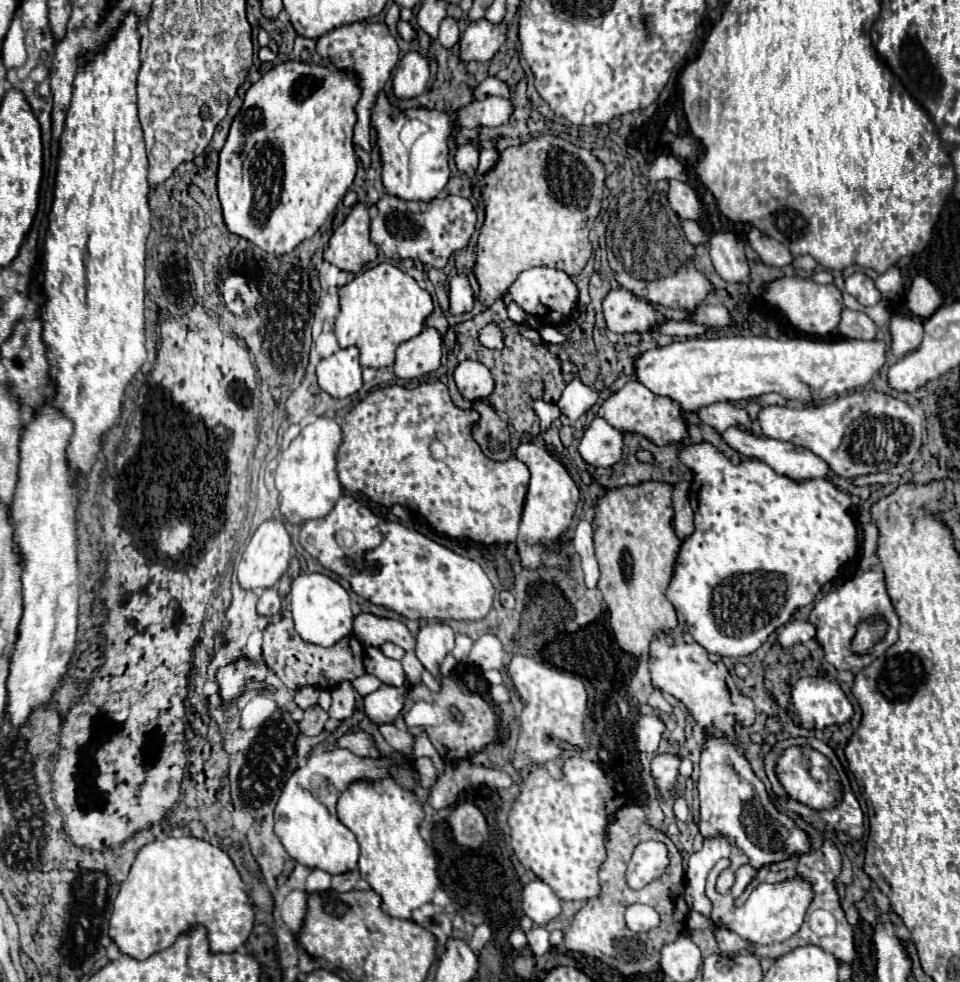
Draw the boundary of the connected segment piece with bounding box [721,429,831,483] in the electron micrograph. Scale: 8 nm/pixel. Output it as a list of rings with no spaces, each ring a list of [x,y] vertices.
[[[727,429],[721,437],[731,449],[739,451],[745,457],[755,457],[755,459],[765,461],[779,475],[785,475],[785,477],[789,477],[793,481],[801,483],[801,481],[809,481],[809,479],[825,479],[825,481],[831,479],[829,465],[819,455],[815,455],[813,451],[809,451],[805,447],[799,447],[799,445],[793,445],[793,443],[785,443],[785,441],[777,441],[777,439],[769,439],[769,437],[755,437],[751,433],[743,433],[741,429]]]

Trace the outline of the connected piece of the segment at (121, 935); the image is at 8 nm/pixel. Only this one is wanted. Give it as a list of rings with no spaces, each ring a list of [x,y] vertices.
[[[165,837],[145,845],[137,853],[137,859],[113,903],[113,915],[111,915],[111,927],[109,927],[111,939],[119,945],[119,949],[125,955],[131,955],[135,959],[147,959],[153,953],[159,953],[171,947],[175,939],[195,923],[201,923],[207,927],[209,947],[213,953],[231,953],[239,945],[243,945],[251,935],[253,907],[249,905],[245,883],[235,863],[223,849],[197,837],[179,837],[179,839]]]

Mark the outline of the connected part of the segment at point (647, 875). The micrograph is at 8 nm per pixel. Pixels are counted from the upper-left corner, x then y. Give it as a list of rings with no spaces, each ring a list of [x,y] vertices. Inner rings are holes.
[[[653,840],[639,843],[627,867],[629,887],[643,889],[651,881],[659,879],[667,867],[669,867],[669,851],[665,843]]]

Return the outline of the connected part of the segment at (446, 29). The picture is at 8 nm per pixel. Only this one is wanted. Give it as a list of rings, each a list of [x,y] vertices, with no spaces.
[[[451,17],[443,19],[443,25],[439,29],[439,43],[445,49],[451,49],[453,45],[459,43],[459,29],[457,29],[457,21],[453,21]]]

